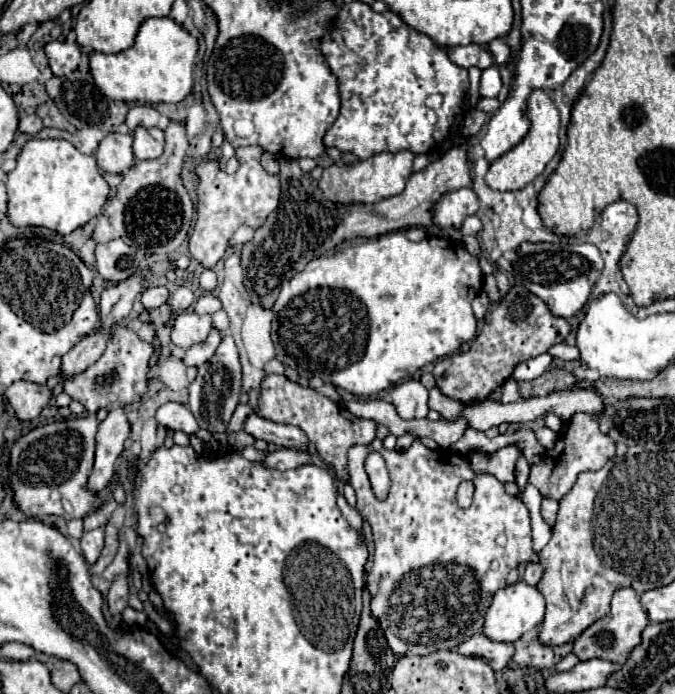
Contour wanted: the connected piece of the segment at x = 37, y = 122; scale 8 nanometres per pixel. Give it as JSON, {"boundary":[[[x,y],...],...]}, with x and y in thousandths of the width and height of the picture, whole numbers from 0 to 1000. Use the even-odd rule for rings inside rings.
{"boundary":[[[46,164],[28,176],[28,190],[34,190],[34,193],[55,193],[61,184],[64,184],[64,179],[55,164]]]}

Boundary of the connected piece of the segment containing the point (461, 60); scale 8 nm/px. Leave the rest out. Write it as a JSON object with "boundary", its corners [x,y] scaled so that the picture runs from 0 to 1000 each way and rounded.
{"boundary":[[[692,63],[692,66],[674,66],[674,69],[665,69],[662,72],[665,84],[671,84],[671,89],[677,89],[677,95],[686,95],[686,98],[698,98],[698,95],[707,95],[713,101],[730,95],[730,78],[719,69],[719,66],[710,66],[710,63]]]}

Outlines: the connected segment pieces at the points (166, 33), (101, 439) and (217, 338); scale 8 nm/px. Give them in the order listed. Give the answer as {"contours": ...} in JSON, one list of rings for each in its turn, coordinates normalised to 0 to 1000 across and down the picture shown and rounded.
{"contours":[[[[221,26],[209,35],[197,69],[176,78],[135,75],[135,107],[144,127],[167,144],[236,150],[268,147],[286,130],[286,95],[295,61],[256,26]]],[[[182,588],[161,591],[159,602],[147,611],[144,620],[144,651],[141,651],[141,671],[129,695],[129,706],[144,712],[156,706],[170,683],[170,666],[182,651],[182,640],[194,625],[194,614]]],[[[316,473],[313,481],[310,481],[310,487],[307,487],[304,493],[298,493],[298,496],[292,496],[292,499],[283,499],[283,501],[274,507],[271,522],[274,522],[277,527],[298,527],[301,522],[307,522],[307,519],[319,510],[319,504],[321,504],[324,493],[330,490],[330,484],[333,484],[333,478]]]]}

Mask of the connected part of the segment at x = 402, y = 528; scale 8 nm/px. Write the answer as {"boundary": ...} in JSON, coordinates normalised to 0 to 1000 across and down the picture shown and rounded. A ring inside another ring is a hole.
{"boundary":[[[621,631],[603,651],[570,648],[564,634],[553,634],[544,643],[517,646],[517,692],[529,712],[529,735],[553,761],[556,775],[556,813],[544,830],[550,850],[550,885],[561,893],[561,902],[573,919],[576,934],[588,945],[639,942],[653,934],[677,934],[683,925],[716,911],[719,885],[736,850],[748,847],[754,821],[775,810],[799,810],[799,798],[787,784],[787,746],[781,729],[745,706],[745,697],[730,686],[707,686],[695,674],[695,663],[680,654],[665,654],[665,646],[636,648]],[[550,651],[561,651],[573,669],[579,686],[576,715],[559,720],[547,686],[541,680],[541,660]],[[686,692],[704,695],[704,715],[695,732],[677,729],[674,709]]]}

